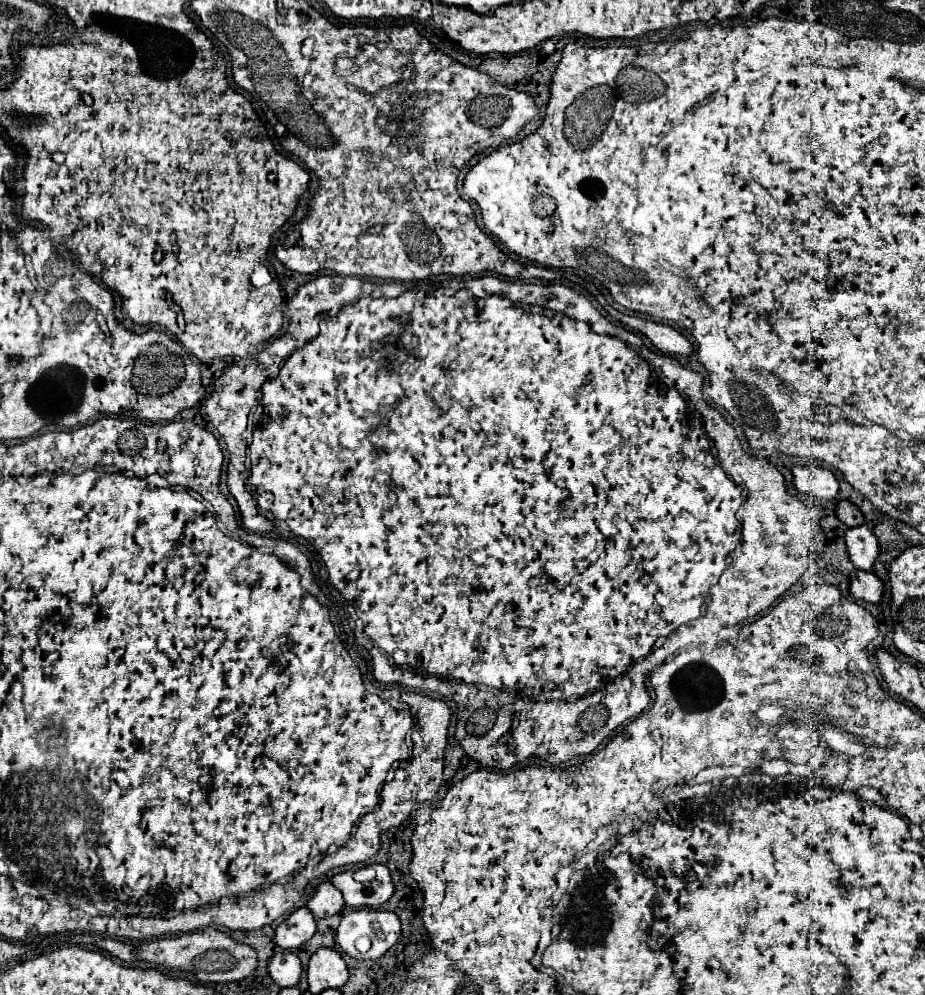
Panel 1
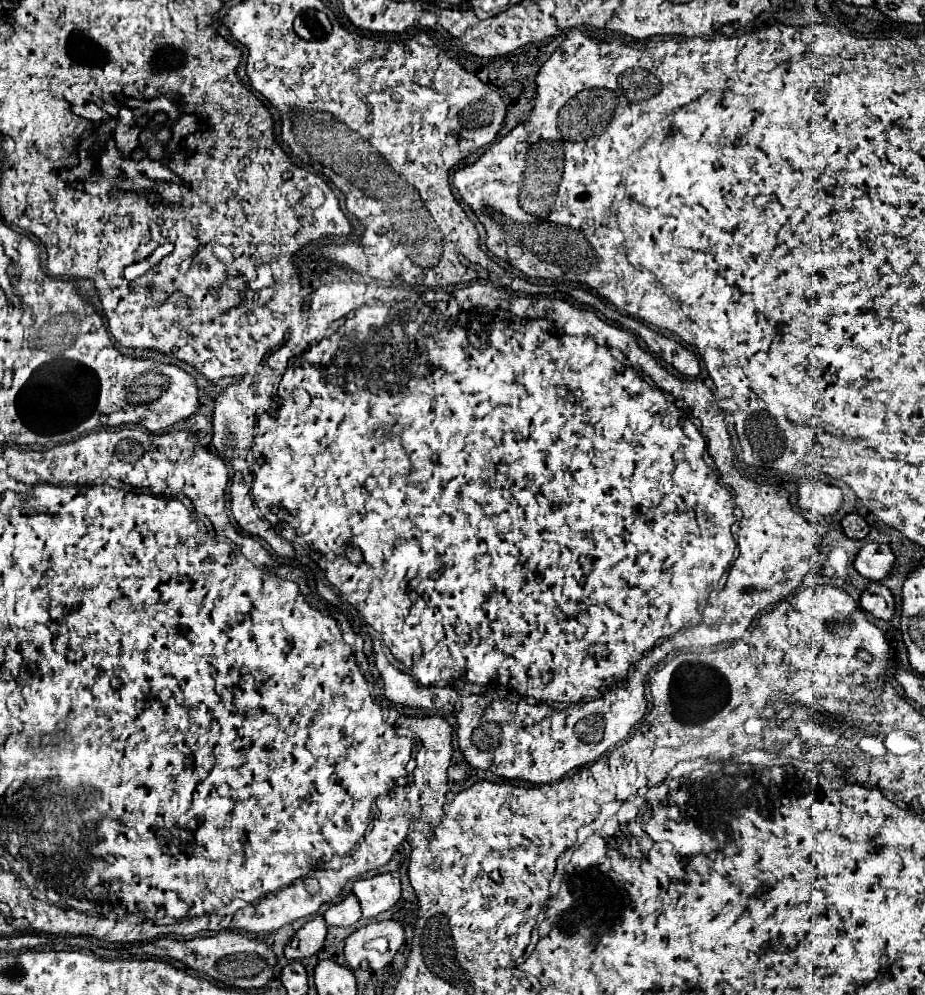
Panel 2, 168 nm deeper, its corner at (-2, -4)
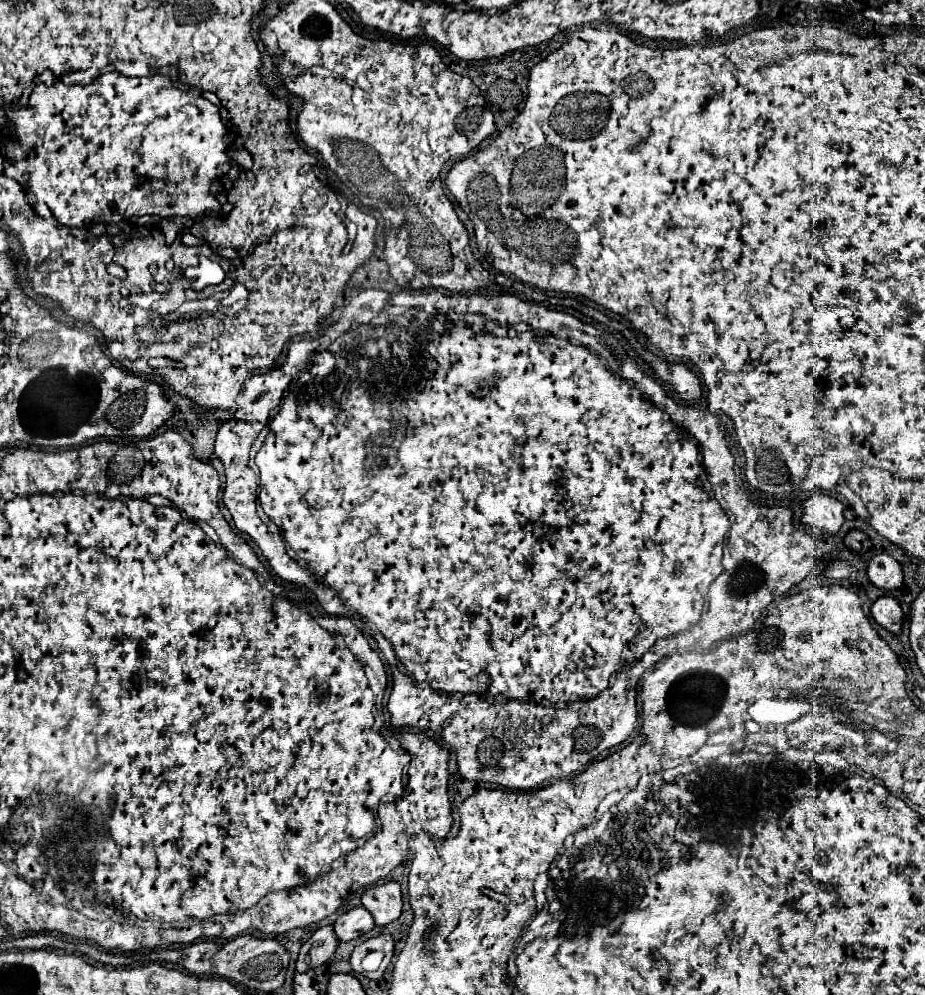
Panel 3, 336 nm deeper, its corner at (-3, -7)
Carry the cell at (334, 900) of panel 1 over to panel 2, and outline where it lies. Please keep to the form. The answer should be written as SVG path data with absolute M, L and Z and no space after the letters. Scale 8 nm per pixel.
M349 895L343 903L335 903L325 911L327 925L349 927L361 919L361 905L355 895Z

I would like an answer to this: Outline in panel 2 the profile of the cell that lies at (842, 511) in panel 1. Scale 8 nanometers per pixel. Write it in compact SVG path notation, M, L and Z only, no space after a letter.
M857 513L845 515L843 521L841 521L841 527L843 527L843 531L845 531L845 535L849 539L865 539L869 535L867 521L861 515L857 515Z

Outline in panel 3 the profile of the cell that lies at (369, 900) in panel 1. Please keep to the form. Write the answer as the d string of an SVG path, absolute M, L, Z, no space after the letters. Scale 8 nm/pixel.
M390 880L386 884L376 884L362 894L362 906L374 916L378 926L386 926L396 920L402 912L400 884Z

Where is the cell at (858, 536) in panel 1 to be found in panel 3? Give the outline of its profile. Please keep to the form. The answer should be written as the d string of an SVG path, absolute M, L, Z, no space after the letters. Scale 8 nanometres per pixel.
M878 554L868 562L868 578L874 586L882 590L896 590L902 588L902 568L900 564L888 556L888 554Z

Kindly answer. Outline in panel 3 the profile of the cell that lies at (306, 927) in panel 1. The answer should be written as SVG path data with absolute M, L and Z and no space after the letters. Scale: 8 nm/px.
M332 926L318 928L310 936L310 940L306 940L304 946L300 948L300 954L296 960L296 972L306 972L308 968L322 966L324 962L330 960L336 946L338 946L338 938L334 934L334 928Z

